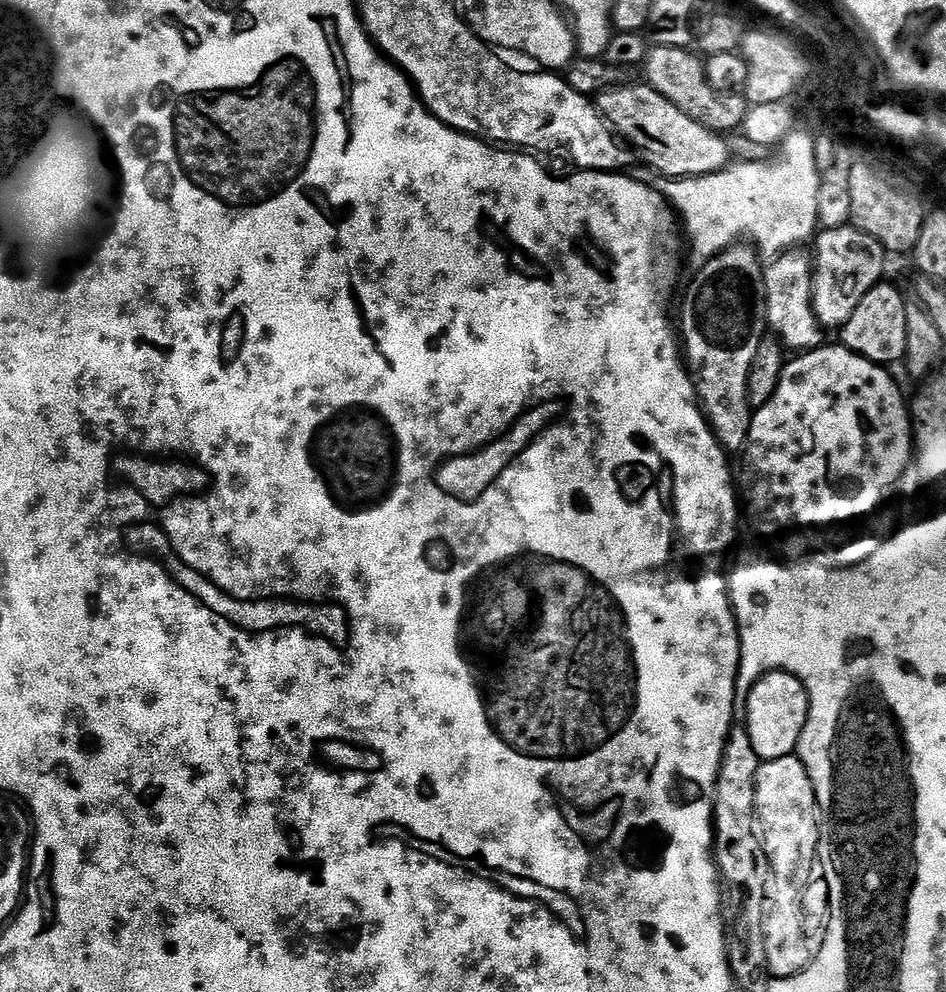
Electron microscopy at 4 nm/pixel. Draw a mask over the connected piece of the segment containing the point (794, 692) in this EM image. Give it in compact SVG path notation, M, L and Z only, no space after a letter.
M767 672L755 680L746 698L744 729L756 756L763 762L793 755L809 712L805 688L789 672Z

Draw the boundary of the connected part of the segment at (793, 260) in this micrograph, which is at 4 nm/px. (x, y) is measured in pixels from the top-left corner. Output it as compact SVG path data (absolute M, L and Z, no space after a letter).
M784 250L779 253L780 257L773 262L772 265L765 267L762 272L764 276L764 318L762 320L768 323L768 328L785 344L788 348L796 348L792 350L811 350L821 347L825 343L825 329L820 327L816 321L816 315L812 310L812 276L811 265L807 255L804 256L800 250Z

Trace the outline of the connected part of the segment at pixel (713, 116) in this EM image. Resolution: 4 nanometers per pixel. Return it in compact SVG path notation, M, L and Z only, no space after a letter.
M661 44L649 49L649 52L645 56L643 53L642 56L643 79L651 88L658 90L662 98L668 98L670 102L674 102L674 106L678 106L682 114L688 114L690 118L694 118L694 122L711 128L713 132L732 134L741 127L743 117L750 107L748 101L739 91L714 90L714 86L710 86L704 73L704 60L695 51Z

